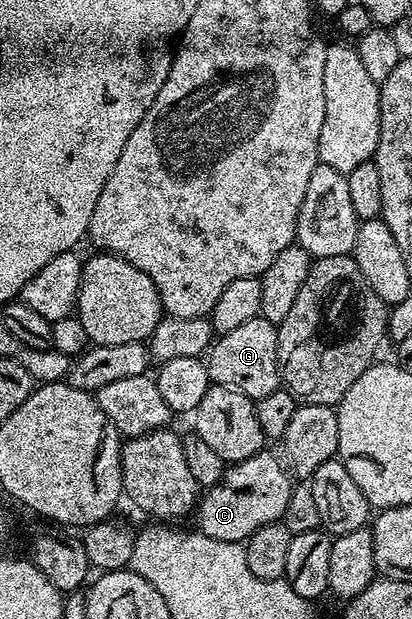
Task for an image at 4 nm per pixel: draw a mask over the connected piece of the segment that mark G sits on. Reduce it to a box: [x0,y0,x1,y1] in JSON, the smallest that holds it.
[205,316,281,400]

